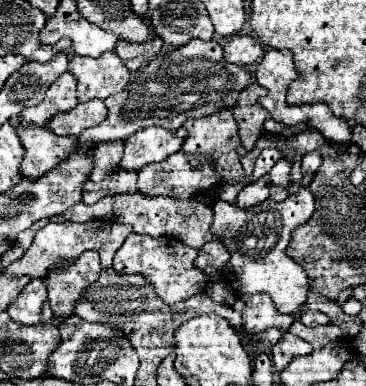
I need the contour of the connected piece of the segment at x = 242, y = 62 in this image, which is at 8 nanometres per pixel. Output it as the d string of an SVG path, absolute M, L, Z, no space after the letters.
M243 32L235 34L225 44L225 60L239 64L239 66L249 66L249 64L261 60L263 54L265 54L265 48L251 34L243 34Z

